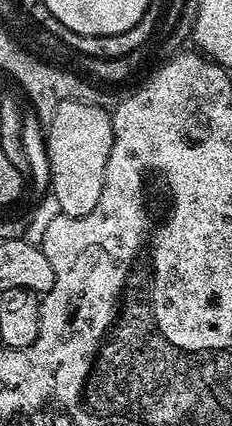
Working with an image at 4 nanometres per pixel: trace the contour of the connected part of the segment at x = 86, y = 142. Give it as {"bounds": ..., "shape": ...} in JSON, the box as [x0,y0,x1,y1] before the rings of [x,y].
{"bounds":[48,101,112,217],"shape":[[[67,101],[52,112],[48,125],[48,173],[52,176],[51,196],[58,199],[61,214],[66,217],[85,217],[94,211],[106,175],[106,159],[110,159],[112,146],[112,114],[104,105],[91,105],[88,101]]]}

